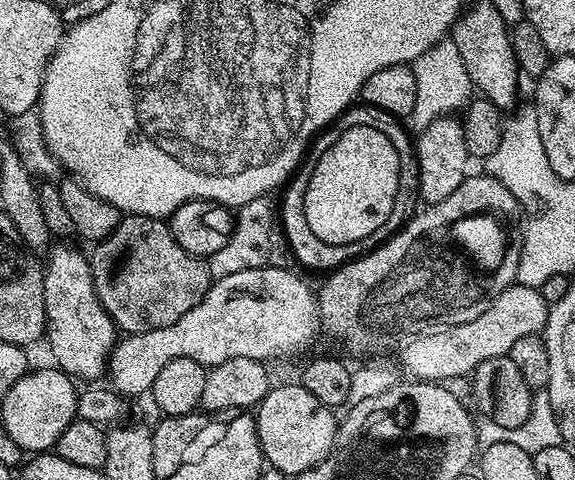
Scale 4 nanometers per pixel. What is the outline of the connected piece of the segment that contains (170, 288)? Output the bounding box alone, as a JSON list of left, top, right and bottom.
[89,214,212,335]

